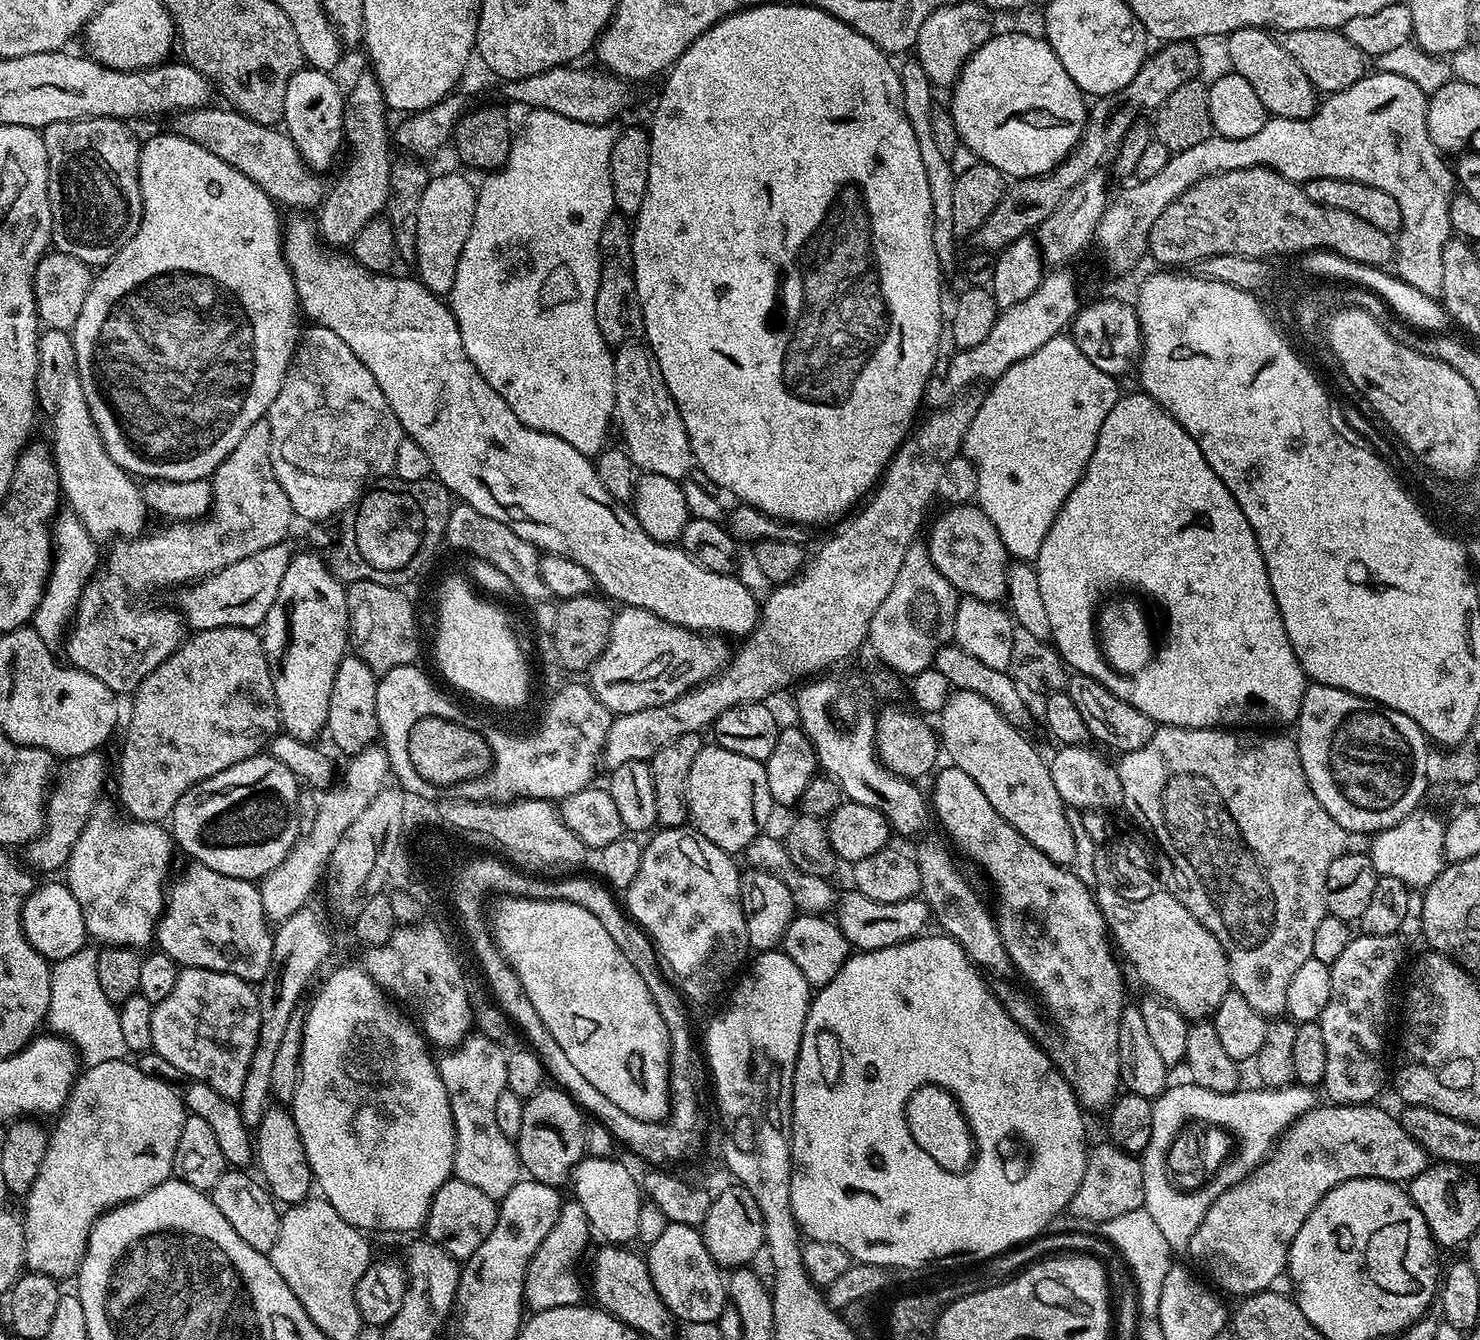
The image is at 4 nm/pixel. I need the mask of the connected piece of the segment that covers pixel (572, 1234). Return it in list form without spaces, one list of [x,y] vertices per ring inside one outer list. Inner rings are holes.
[[[572,1198],[569,1201],[569,1204],[568,1201],[561,1203],[554,1226],[550,1226],[550,1234],[542,1238],[538,1250],[534,1250],[528,1263],[524,1279],[524,1302],[532,1312],[581,1303],[580,1294],[583,1290],[585,1293],[585,1285],[584,1288],[580,1285],[579,1278],[571,1272],[571,1268],[576,1255],[588,1244],[588,1232],[590,1233],[588,1212],[582,1210],[579,1200]]]

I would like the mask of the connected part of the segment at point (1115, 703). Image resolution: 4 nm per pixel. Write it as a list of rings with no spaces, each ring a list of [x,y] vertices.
[[[1079,674],[1069,675],[1066,680],[1066,691],[1070,702],[1074,702],[1074,710],[1082,714],[1082,722],[1086,722],[1089,737],[1093,741],[1097,740],[1097,745],[1105,744],[1106,747],[1113,748],[1116,754],[1144,746],[1156,733],[1157,721],[1142,714],[1142,710],[1135,708],[1129,700],[1118,698],[1118,694],[1106,690],[1106,686],[1102,686],[1094,678]]]

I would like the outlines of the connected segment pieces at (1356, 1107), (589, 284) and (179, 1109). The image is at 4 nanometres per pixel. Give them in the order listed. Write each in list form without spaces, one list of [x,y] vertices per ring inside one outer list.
[[[1369,1102],[1366,1104],[1317,1103],[1315,1108],[1310,1109],[1309,1112],[1302,1113],[1302,1115],[1281,1134],[1279,1140],[1276,1141],[1274,1147],[1269,1151],[1268,1157],[1266,1157],[1253,1172],[1249,1172],[1248,1175],[1243,1176],[1237,1184],[1232,1184],[1222,1194],[1218,1194],[1218,1198],[1214,1198],[1214,1202],[1206,1210],[1206,1214],[1198,1226],[1198,1230],[1194,1230],[1194,1234],[1190,1238],[1186,1252],[1187,1255],[1192,1255],[1193,1258],[1204,1267],[1205,1274],[1209,1276],[1207,1279],[1211,1281],[1217,1289],[1225,1288],[1226,1291],[1233,1292],[1236,1298],[1243,1298],[1253,1295],[1256,1292],[1271,1289],[1273,1285],[1276,1284],[1274,1283],[1275,1280],[1278,1279],[1279,1276],[1282,1276],[1282,1273],[1285,1271],[1288,1263],[1288,1248],[1292,1244],[1292,1239],[1298,1234],[1298,1230],[1302,1230],[1302,1222],[1306,1222],[1306,1218],[1312,1213],[1312,1208],[1329,1190],[1331,1190],[1331,1188],[1336,1188],[1347,1180],[1357,1180],[1358,1178],[1366,1178],[1367,1176],[1373,1176],[1379,1180],[1407,1182],[1413,1180],[1421,1170],[1428,1167],[1430,1163],[1429,1152],[1425,1150],[1421,1144],[1414,1142],[1414,1138],[1410,1138],[1410,1134],[1406,1134],[1406,1130],[1400,1125],[1400,1121],[1395,1115],[1391,1116],[1386,1109],[1379,1108],[1378,1105],[1379,1103],[1376,1102]]]
[[[533,108],[525,116],[528,117],[525,118],[524,125],[518,128],[518,131],[515,133],[512,149],[508,155],[508,161],[504,163],[503,168],[485,175],[488,177],[485,178],[484,185],[479,185],[476,193],[476,205],[474,206],[474,222],[470,226],[470,238],[466,238],[466,246],[462,246],[462,254],[458,258],[458,270],[454,274],[454,286],[450,293],[450,307],[454,318],[458,322],[458,330],[462,334],[462,346],[466,350],[470,362],[474,362],[478,374],[482,374],[482,378],[486,378],[486,382],[490,382],[490,386],[494,390],[498,390],[498,394],[502,394],[506,406],[510,406],[510,410],[514,410],[514,414],[517,418],[534,430],[545,432],[546,434],[554,434],[558,438],[562,438],[562,442],[570,442],[570,446],[574,446],[574,450],[585,454],[596,454],[605,447],[606,441],[604,441],[604,435],[608,432],[608,423],[610,425],[613,423],[616,410],[616,399],[614,398],[614,362],[612,361],[613,353],[610,351],[610,345],[605,342],[602,338],[602,334],[598,330],[598,322],[594,314],[594,302],[598,294],[598,286],[600,285],[600,235],[602,234],[602,226],[605,220],[610,219],[610,217],[614,215],[614,209],[616,207],[614,194],[610,186],[610,150],[614,150],[614,142],[616,141],[618,132],[612,124],[574,122],[574,118],[562,118],[562,114],[554,114],[550,110],[542,110],[541,108]]]
[[[127,1059],[89,1064],[77,1075],[76,1082],[72,1085],[72,1092],[68,1096],[68,1101],[64,1103],[63,1110],[55,1117],[54,1123],[56,1125],[50,1128],[46,1154],[42,1158],[42,1166],[38,1166],[38,1176],[34,1178],[34,1184],[30,1186],[28,1195],[23,1197],[22,1200],[22,1204],[24,1204],[24,1212],[22,1211],[24,1262],[31,1271],[53,1276],[58,1282],[63,1281],[63,1276],[75,1277],[80,1270],[80,1263],[88,1245],[88,1235],[91,1234],[92,1227],[96,1224],[98,1217],[104,1215],[108,1209],[116,1207],[117,1204],[124,1204],[127,1200],[137,1200],[142,1194],[146,1194],[160,1184],[166,1183],[167,1180],[173,1179],[174,1150],[178,1150],[178,1137],[182,1134],[186,1109],[181,1093],[179,1091],[175,1092],[172,1088],[175,1087],[167,1080],[150,1078],[147,1074],[142,1074],[142,1070],[138,1070],[135,1063],[129,1062]]]

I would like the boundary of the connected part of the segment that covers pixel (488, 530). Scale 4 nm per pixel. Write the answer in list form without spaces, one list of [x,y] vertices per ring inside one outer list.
[[[463,502],[453,507],[448,515],[447,543],[456,548],[469,548],[471,555],[493,563],[514,582],[517,593],[531,602],[544,602],[549,599],[546,582],[542,582],[540,573],[541,553],[530,542],[518,538],[514,530],[502,526],[502,522],[494,522],[494,518],[486,518],[486,514],[478,514],[470,505]]]

